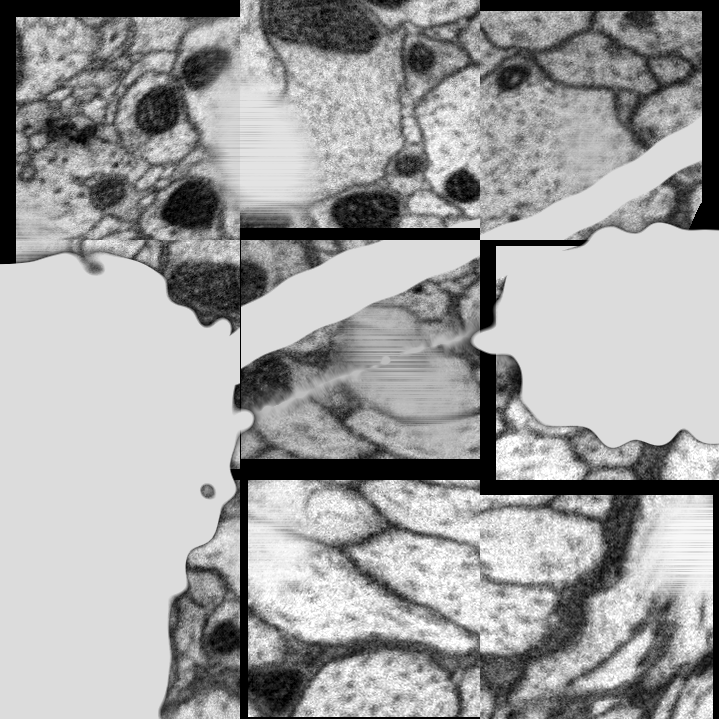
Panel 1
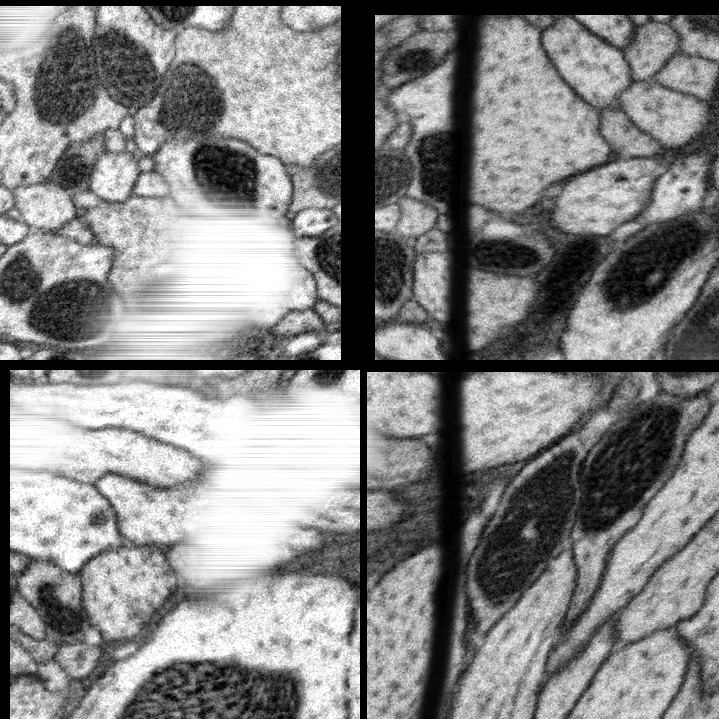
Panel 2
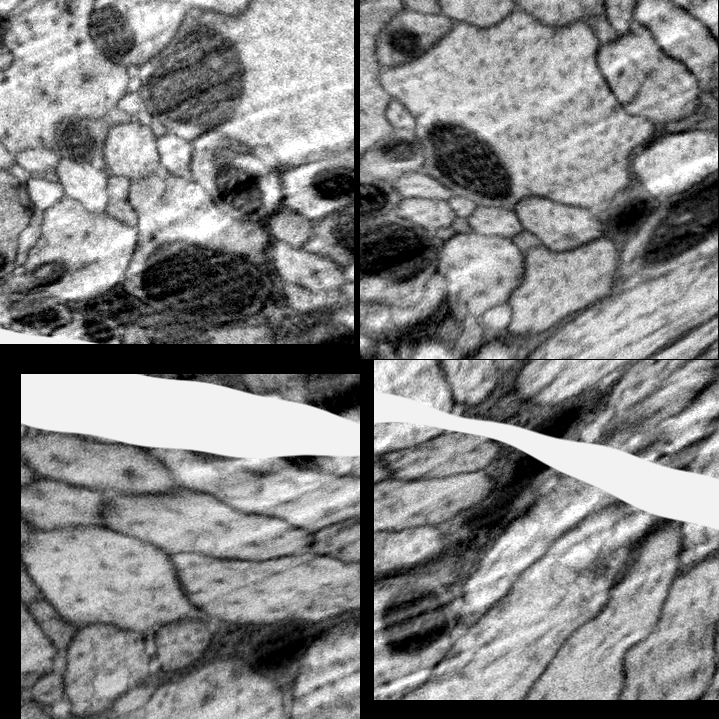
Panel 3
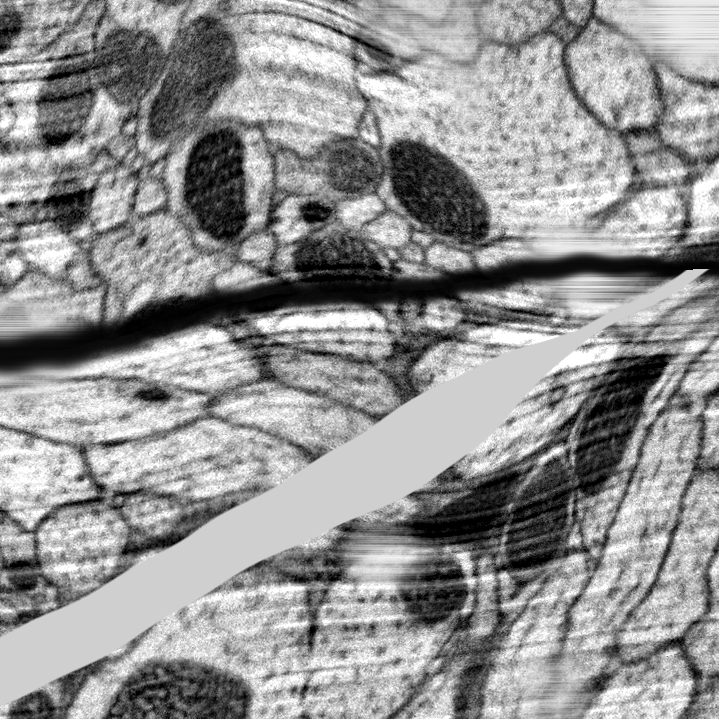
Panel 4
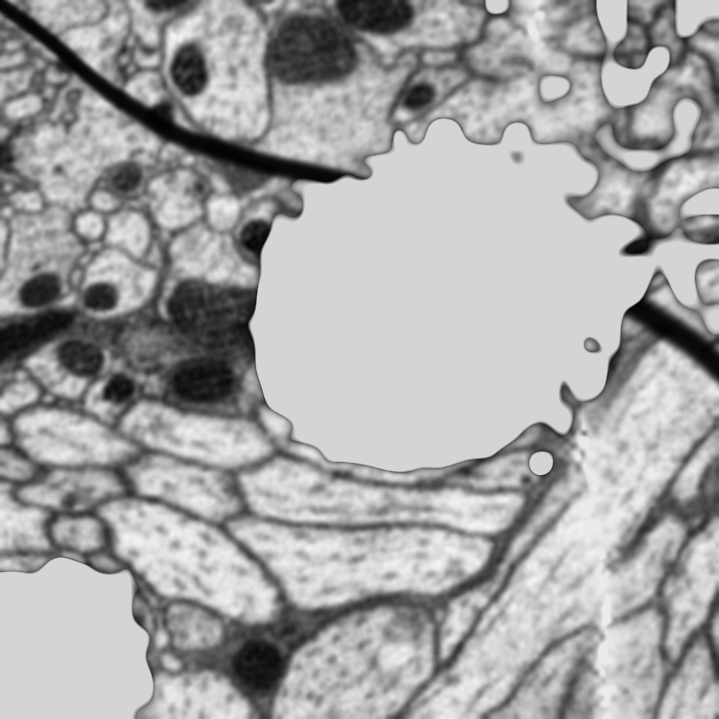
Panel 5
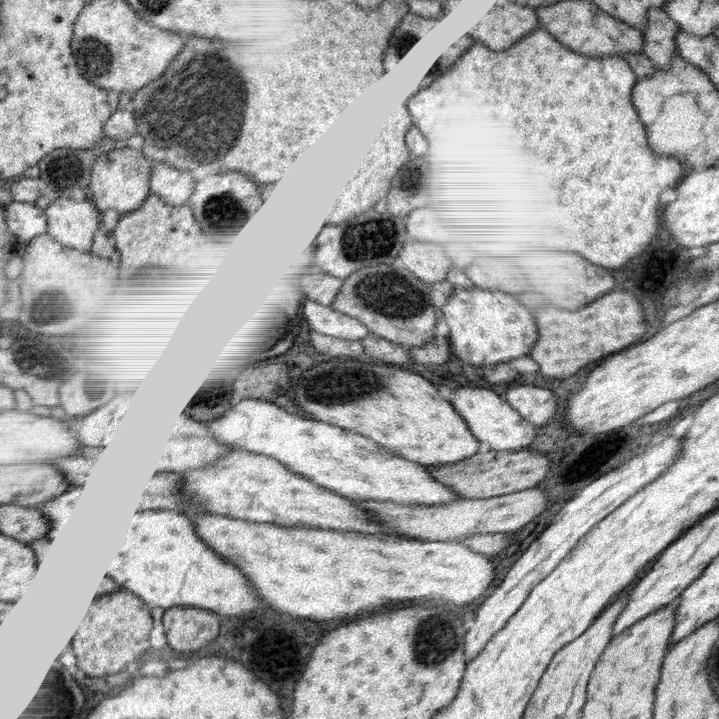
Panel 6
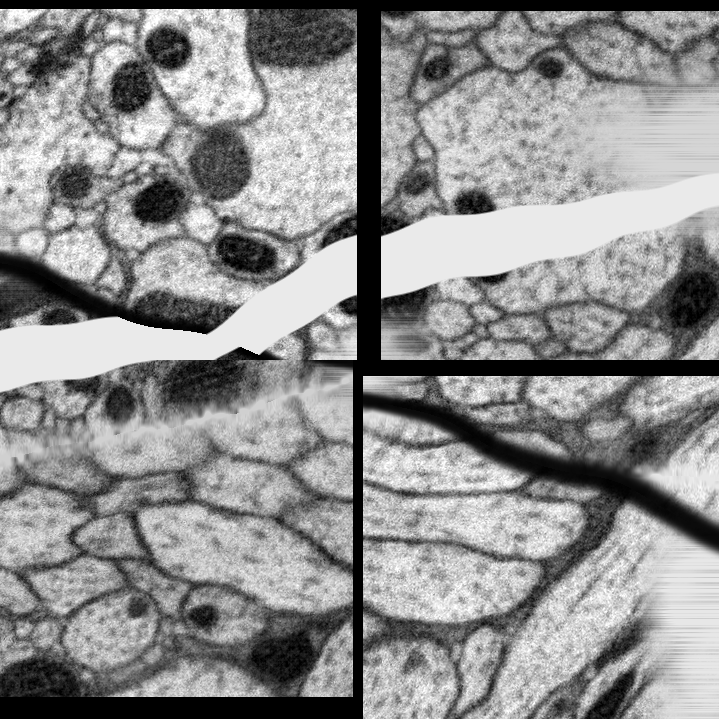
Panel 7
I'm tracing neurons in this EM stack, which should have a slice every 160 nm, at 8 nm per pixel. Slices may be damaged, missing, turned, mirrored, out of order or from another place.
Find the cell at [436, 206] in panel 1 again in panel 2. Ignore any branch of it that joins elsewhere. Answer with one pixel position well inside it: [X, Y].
[385, 219]

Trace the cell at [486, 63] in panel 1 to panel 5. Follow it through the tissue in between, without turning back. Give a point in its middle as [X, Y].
[503, 54]

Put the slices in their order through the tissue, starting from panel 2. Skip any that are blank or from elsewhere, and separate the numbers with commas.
2, 4, 3, 6, 5, 7, 1

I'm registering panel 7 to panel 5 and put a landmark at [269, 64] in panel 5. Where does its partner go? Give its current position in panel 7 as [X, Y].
[249, 33]

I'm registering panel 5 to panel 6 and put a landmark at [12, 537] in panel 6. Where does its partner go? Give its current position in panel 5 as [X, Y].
[45, 542]

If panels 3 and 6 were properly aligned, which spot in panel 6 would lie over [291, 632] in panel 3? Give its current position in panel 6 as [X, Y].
[294, 615]

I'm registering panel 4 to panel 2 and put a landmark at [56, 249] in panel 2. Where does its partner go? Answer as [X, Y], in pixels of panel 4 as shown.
[49, 287]

